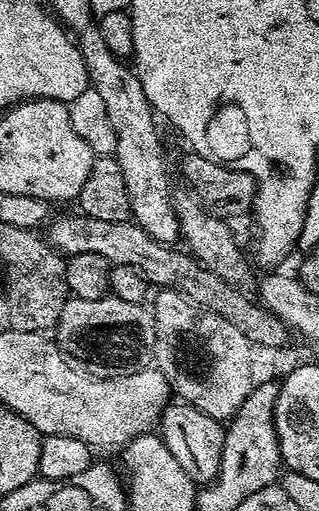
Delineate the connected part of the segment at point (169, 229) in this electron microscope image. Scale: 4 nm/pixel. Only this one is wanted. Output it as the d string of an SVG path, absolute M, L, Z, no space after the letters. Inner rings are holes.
M98 26L80 27L77 31L77 46L83 55L90 90L97 92L105 101L105 109L109 112L109 121L113 121L113 127L117 133L117 145L115 146L115 159L117 165L121 165L121 177L125 177L125 187L129 189L129 205L134 222L139 224L145 233L149 233L159 243L174 244L174 239L180 238L179 218L175 212L175 200L173 198L173 186L167 176L167 159L163 156L163 139L159 136L159 127L155 124L156 112L153 110L145 89L141 85L138 74L130 66L126 67L117 56L111 52L107 39L97 29Z

